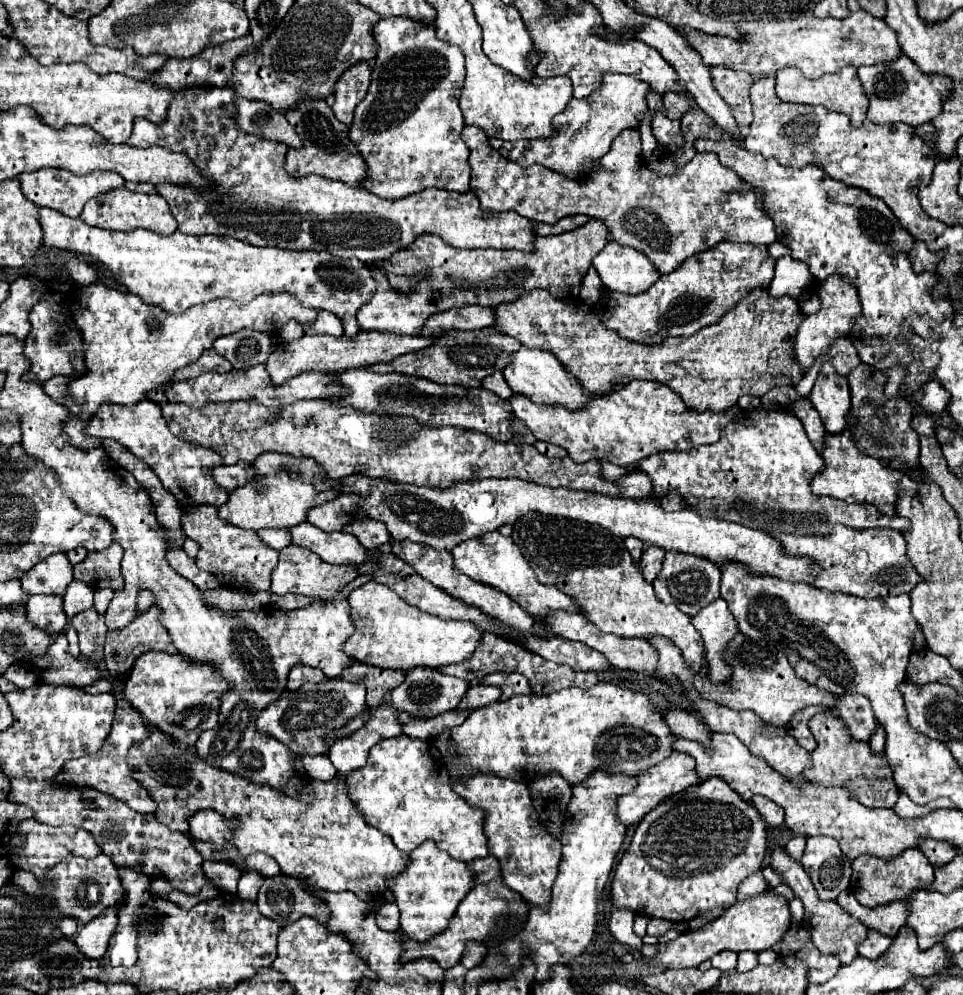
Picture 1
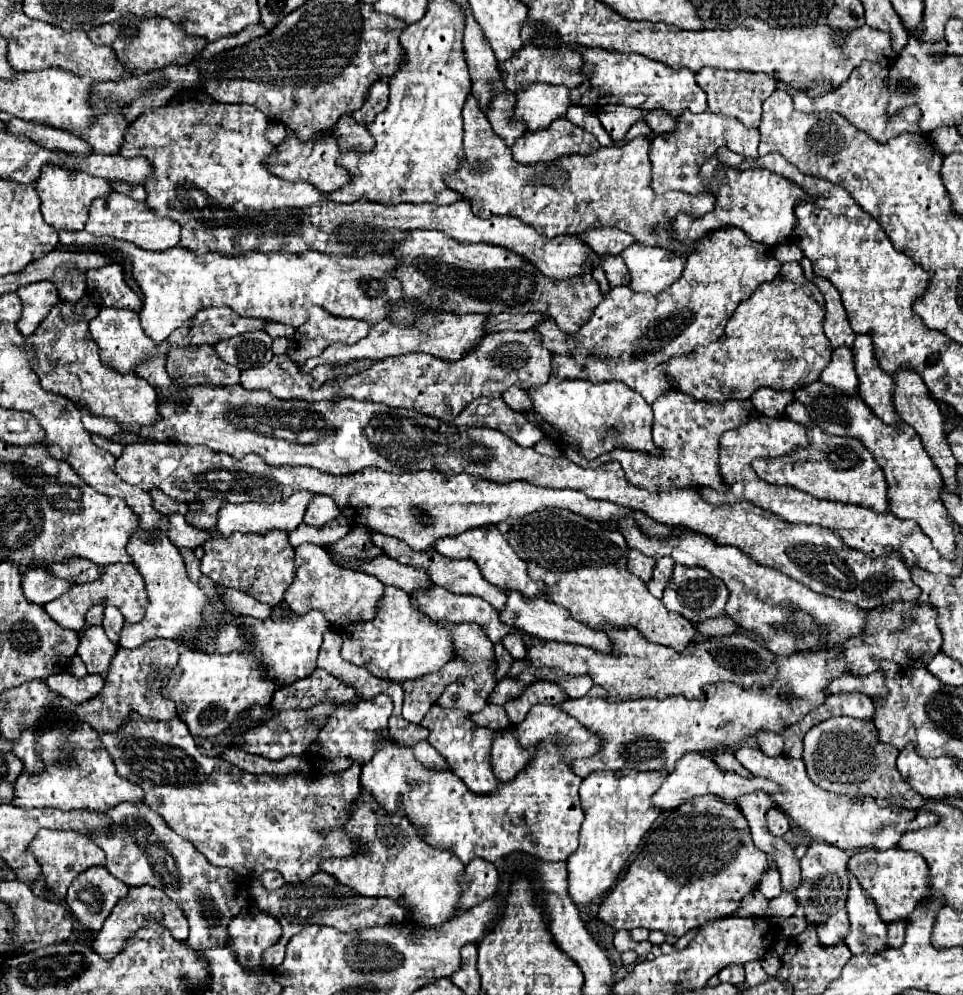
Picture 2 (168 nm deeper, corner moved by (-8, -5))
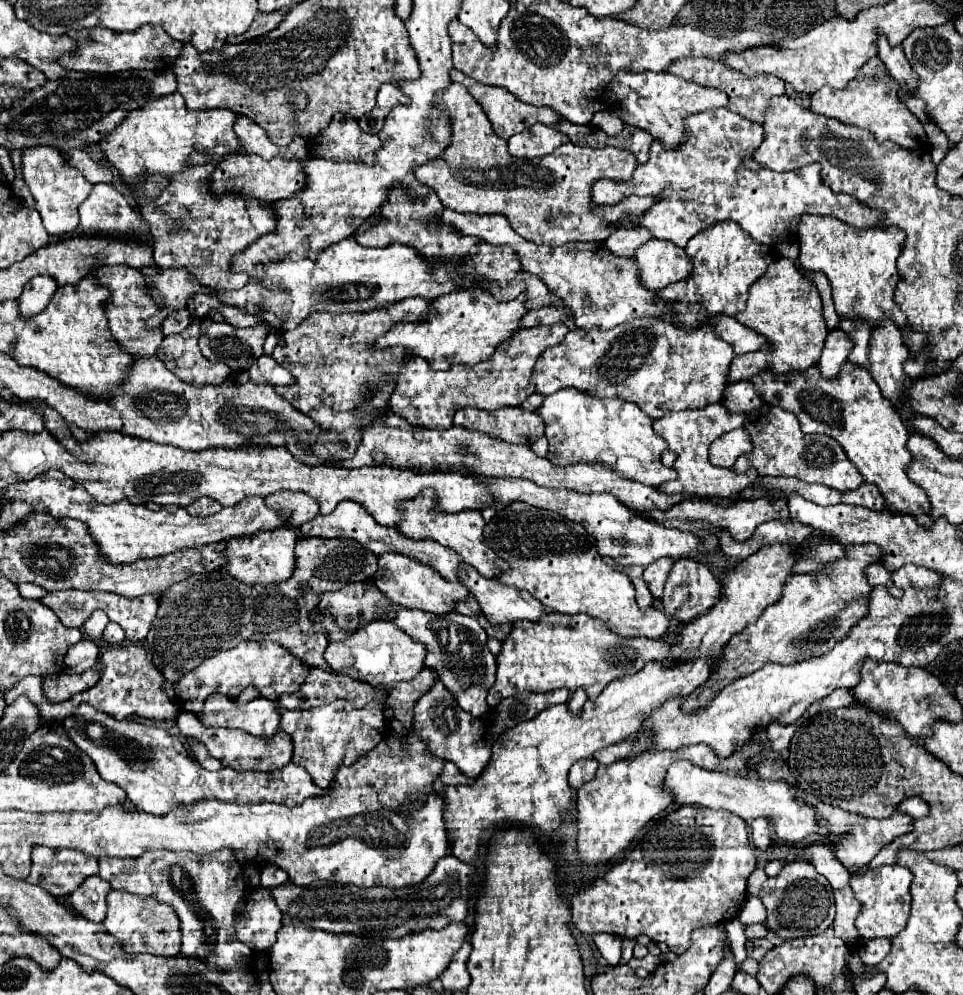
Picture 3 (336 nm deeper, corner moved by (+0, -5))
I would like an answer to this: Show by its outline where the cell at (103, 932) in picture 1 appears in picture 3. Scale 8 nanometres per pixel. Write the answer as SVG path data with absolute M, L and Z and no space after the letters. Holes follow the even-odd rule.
M112 890L106 898L108 912L104 918L104 928L110 936L120 940L124 952L128 954L156 954L156 956L176 956L180 952L180 922L176 912L158 902L152 896L136 896L120 890Z

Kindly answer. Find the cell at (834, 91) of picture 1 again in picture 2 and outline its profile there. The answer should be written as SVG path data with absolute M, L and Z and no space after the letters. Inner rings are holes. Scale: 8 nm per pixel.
M862 62L858 68L852 70L850 78L844 84L840 84L840 88L836 88L834 92L824 94L820 98L812 98L806 92L798 90L798 92L794 92L792 100L794 100L796 108L800 108L802 112L824 112L824 110L836 112L836 114L844 116L848 122L852 122L856 128L868 132L880 144L886 144L890 138L900 136L904 132L922 134L922 130L918 128L920 108L906 108L906 110L900 110L892 116L888 114L888 102L890 102L888 76L890 76L890 66L888 64Z

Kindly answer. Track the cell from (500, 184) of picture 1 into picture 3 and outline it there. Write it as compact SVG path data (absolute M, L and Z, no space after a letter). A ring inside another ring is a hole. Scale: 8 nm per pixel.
M450 84L442 92L436 94L436 102L448 110L452 118L452 144L446 148L448 152L442 154L440 160L426 162L416 170L416 178L434 188L442 204L450 210L462 212L462 214L504 214L510 222L510 226L526 240L534 244L546 244L546 246L562 246L566 242L604 242L608 234L606 228L638 228L640 218L644 212L656 202L654 196L630 196L614 206L594 206L592 204L592 184L600 178L610 180L628 180L632 178L632 172L638 168L636 156L620 150L620 148L582 148L574 146L572 142L556 148L552 154L544 158L534 160L518 160L512 154L508 154L506 140L496 136L492 130L490 120L486 118L484 110L476 100L468 94L468 90L462 84Z

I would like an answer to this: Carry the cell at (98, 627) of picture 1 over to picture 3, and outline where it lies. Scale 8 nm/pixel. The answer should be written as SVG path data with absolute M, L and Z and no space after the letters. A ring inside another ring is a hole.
M82 638L78 644L68 648L68 654L64 658L64 672L82 674L98 662L98 656L100 656L100 646L94 640Z

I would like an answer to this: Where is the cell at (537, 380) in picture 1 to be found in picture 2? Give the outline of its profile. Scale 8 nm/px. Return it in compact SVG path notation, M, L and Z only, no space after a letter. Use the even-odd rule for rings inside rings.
M550 378L540 388L528 390L528 396L534 400L534 412L540 414L554 430L560 430L566 434L568 442L580 450L580 456L586 456L586 460L596 460L606 452L612 452L614 448L626 448L626 450L638 450L646 452L650 456L660 456L660 448L652 440L652 408L646 404L646 400L630 390L622 382L604 382L604 384L592 384L588 380L562 380L556 382Z

